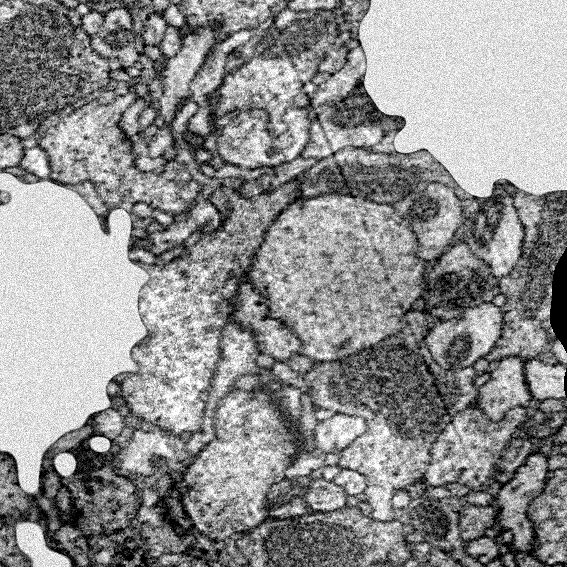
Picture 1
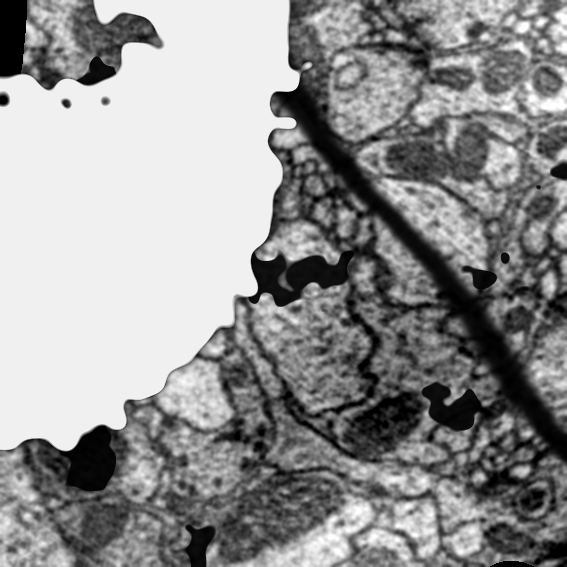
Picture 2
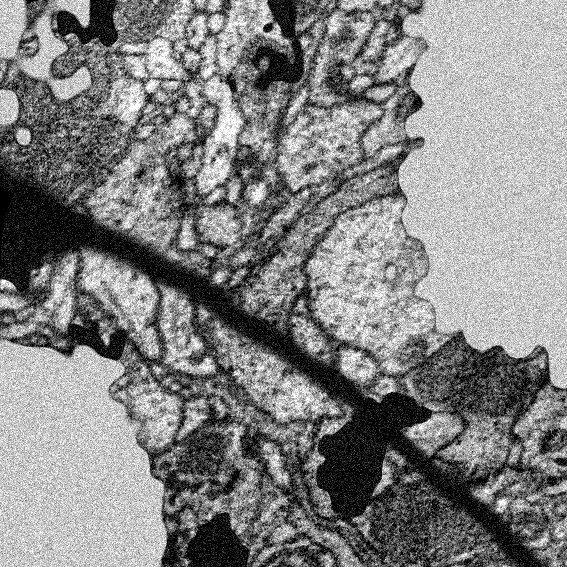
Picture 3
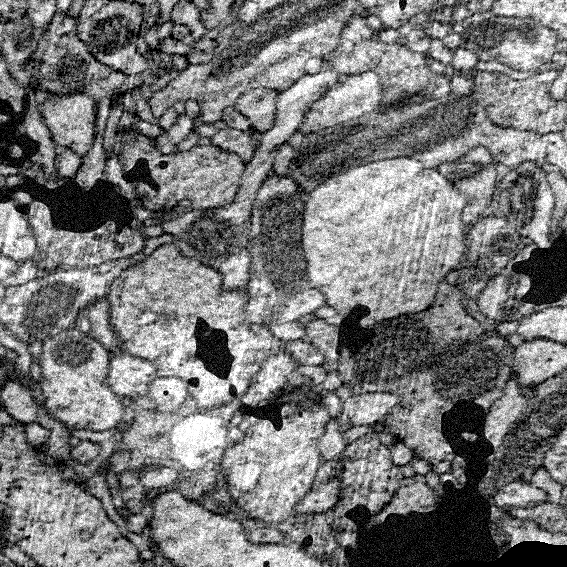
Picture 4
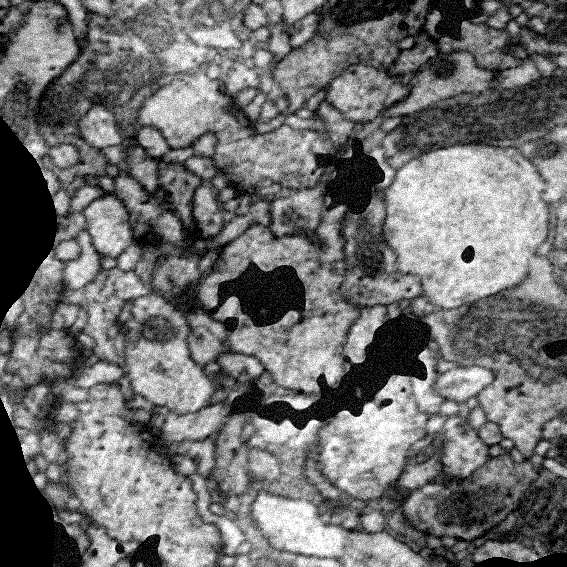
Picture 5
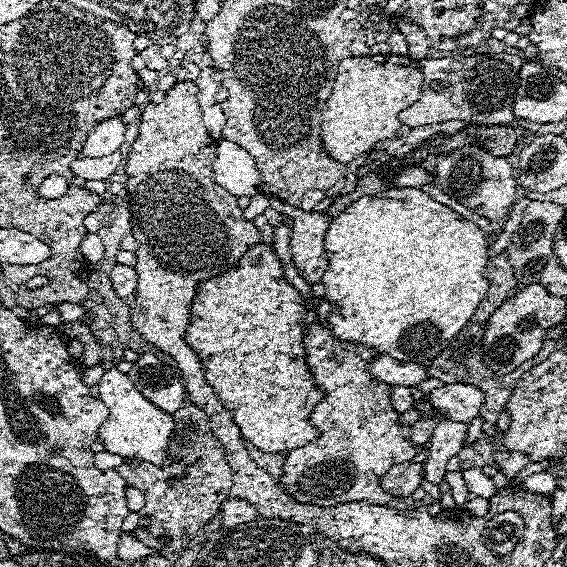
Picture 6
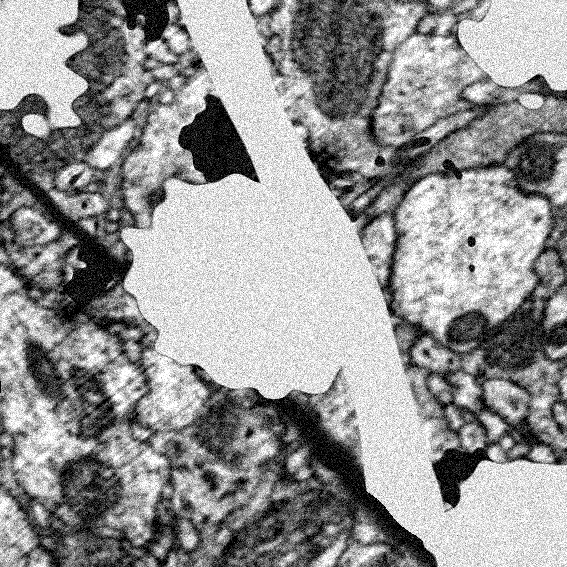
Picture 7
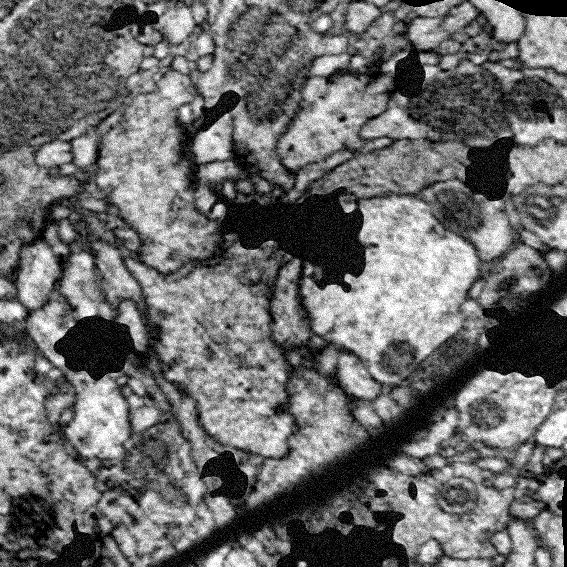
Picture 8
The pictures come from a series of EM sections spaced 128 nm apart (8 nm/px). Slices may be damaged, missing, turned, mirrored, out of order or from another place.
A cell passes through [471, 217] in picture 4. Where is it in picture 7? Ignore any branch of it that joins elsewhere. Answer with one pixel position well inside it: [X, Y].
[549, 163]

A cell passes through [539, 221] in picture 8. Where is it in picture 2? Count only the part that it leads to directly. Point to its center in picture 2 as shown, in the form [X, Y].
[565, 143]

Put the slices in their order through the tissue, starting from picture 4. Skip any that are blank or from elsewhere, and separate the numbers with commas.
4, 5, 1, 3, 8, 7, 6, 2

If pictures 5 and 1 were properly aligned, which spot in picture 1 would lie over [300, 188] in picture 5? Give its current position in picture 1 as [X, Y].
[179, 225]

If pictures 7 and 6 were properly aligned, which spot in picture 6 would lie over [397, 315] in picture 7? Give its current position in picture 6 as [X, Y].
[336, 329]

